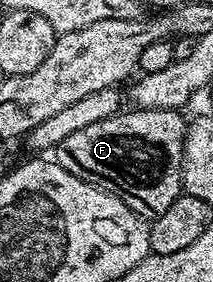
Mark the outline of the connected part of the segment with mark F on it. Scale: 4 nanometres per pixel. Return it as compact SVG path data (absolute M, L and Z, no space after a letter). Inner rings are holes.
M128 108L101 123L73 131L53 150L53 159L85 183L111 193L138 217L153 222L183 193L183 144L188 122L178 109Z

